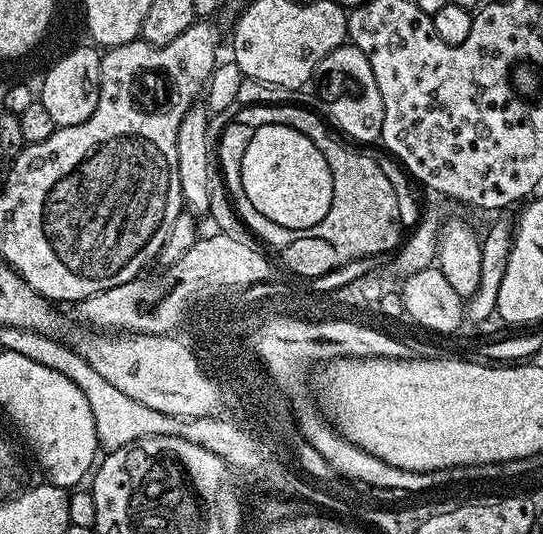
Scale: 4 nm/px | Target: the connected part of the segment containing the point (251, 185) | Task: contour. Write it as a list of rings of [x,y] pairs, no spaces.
[[[283,124],[258,126],[243,152],[243,192],[254,215],[264,221],[292,230],[311,228],[327,216],[333,192],[331,168],[303,132]]]

